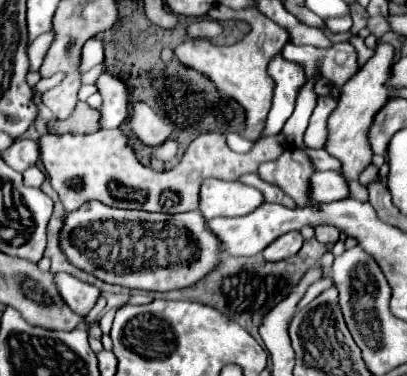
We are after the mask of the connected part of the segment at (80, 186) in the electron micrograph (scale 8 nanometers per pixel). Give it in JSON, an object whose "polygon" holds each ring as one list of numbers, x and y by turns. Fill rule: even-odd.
{"polygon":[[103,128,93,134,45,134,39,138,39,146,51,186,57,190,67,212,81,208,81,204,87,204,89,200,99,200,113,208,173,214,197,210,199,188,205,178,237,180,243,174,257,172,259,164,277,160,281,156,281,134,259,138,247,154,231,152,223,134,201,134,189,144,181,162,169,172,155,172,143,166,129,146,129,136,119,128]]}

